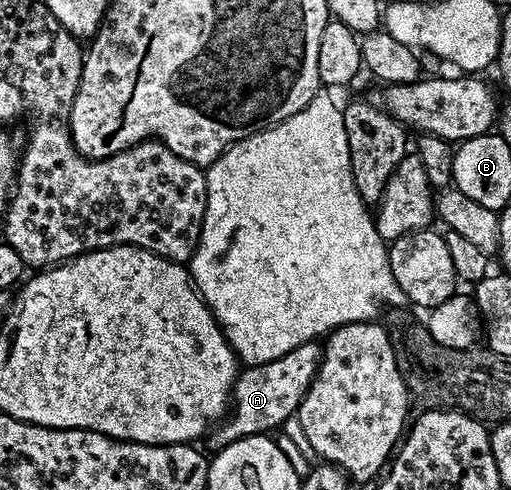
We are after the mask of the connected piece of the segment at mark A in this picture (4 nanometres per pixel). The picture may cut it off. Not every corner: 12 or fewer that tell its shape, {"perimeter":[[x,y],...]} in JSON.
{"perimeter":[[321,344],[245,366],[230,414],[207,436],[221,451],[299,412]]}

